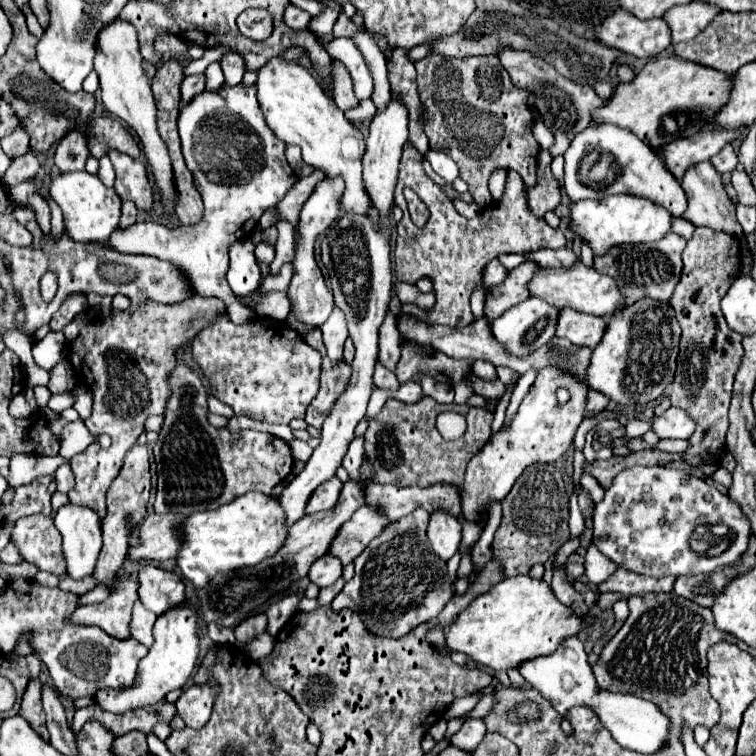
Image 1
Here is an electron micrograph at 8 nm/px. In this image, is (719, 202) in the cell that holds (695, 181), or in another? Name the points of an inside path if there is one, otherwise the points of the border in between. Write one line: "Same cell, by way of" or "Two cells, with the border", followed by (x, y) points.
Same cell, by way of (707, 193)

